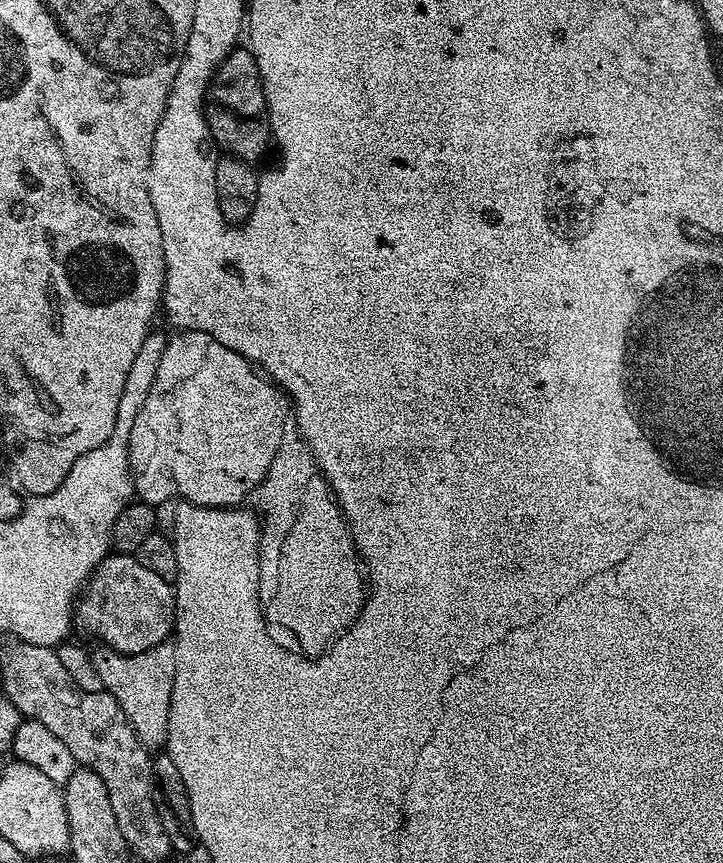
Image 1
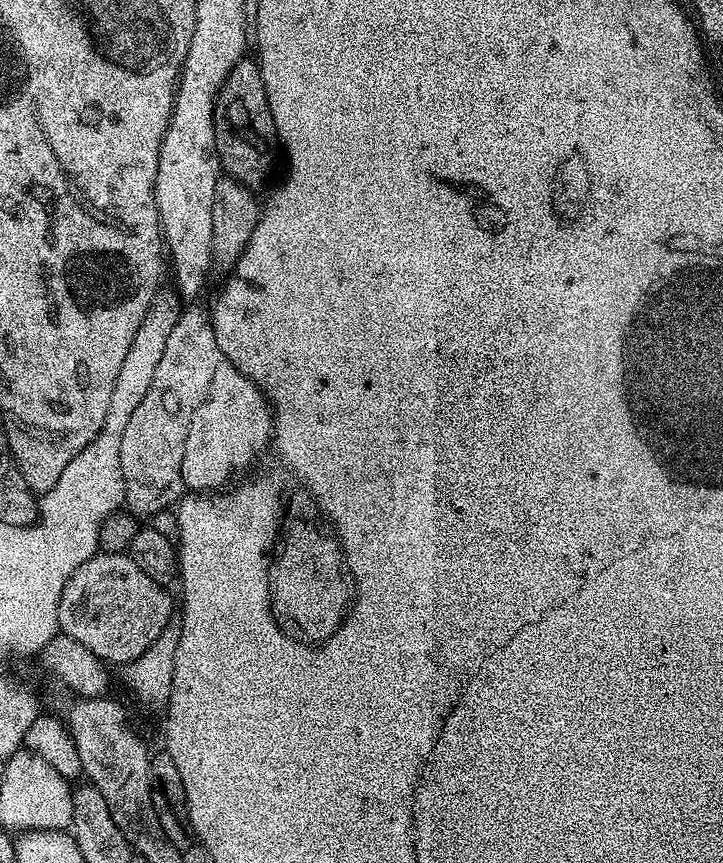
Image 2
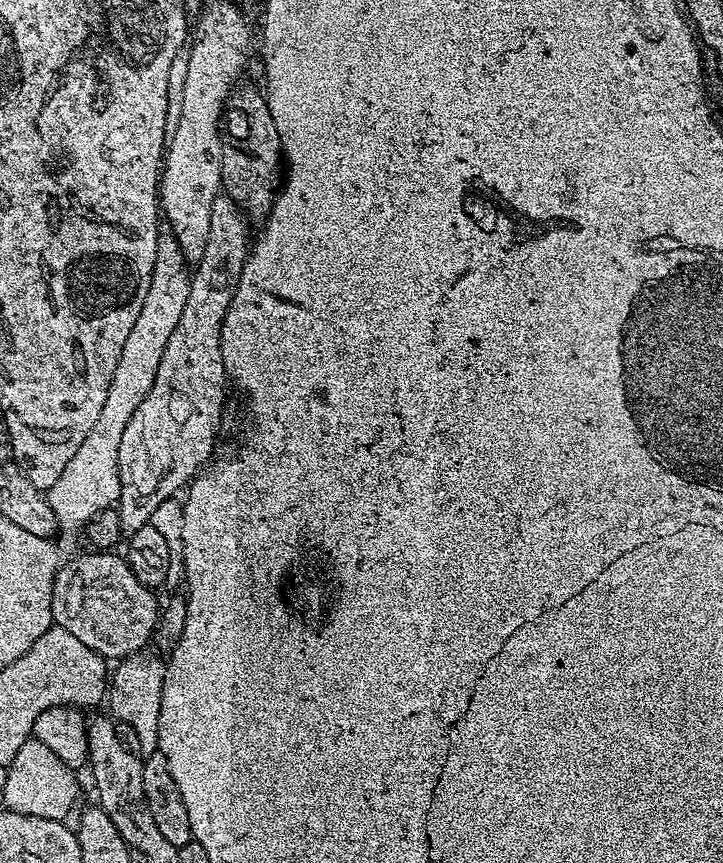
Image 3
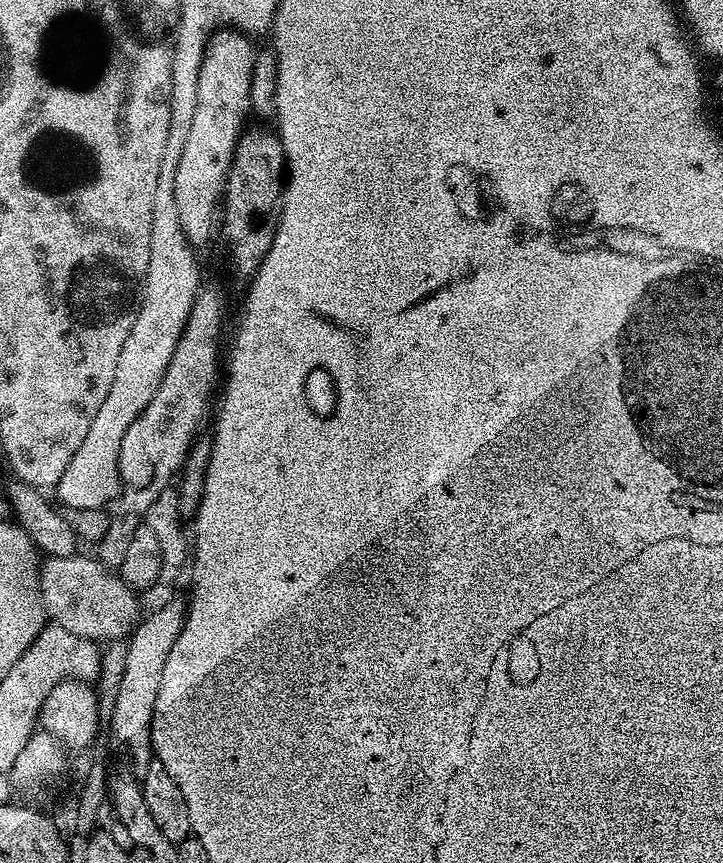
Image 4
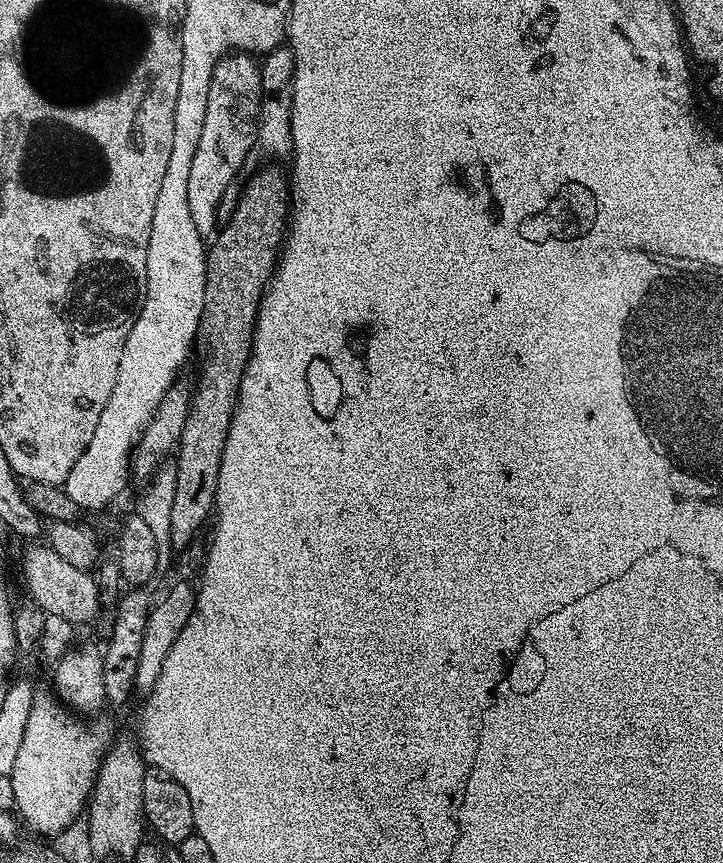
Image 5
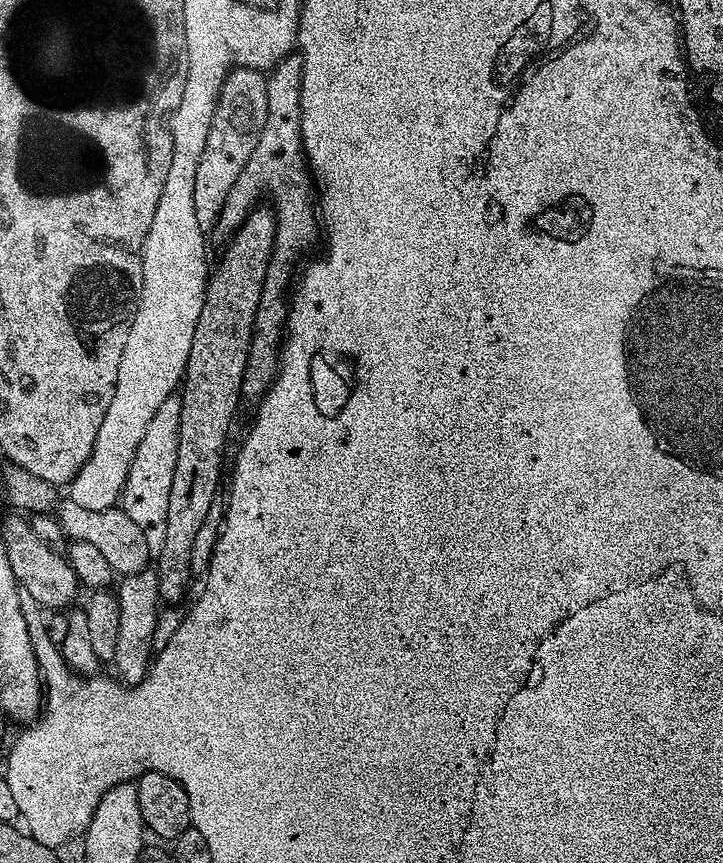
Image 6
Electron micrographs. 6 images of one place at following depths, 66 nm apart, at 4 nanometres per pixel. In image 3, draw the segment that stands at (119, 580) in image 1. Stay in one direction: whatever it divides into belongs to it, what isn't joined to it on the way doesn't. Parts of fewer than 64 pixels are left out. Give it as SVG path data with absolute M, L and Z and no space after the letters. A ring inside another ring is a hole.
M111 551L89 553L63 563L56 572L51 592L53 623L107 660L143 651L158 622L157 595L138 582L125 557Z

